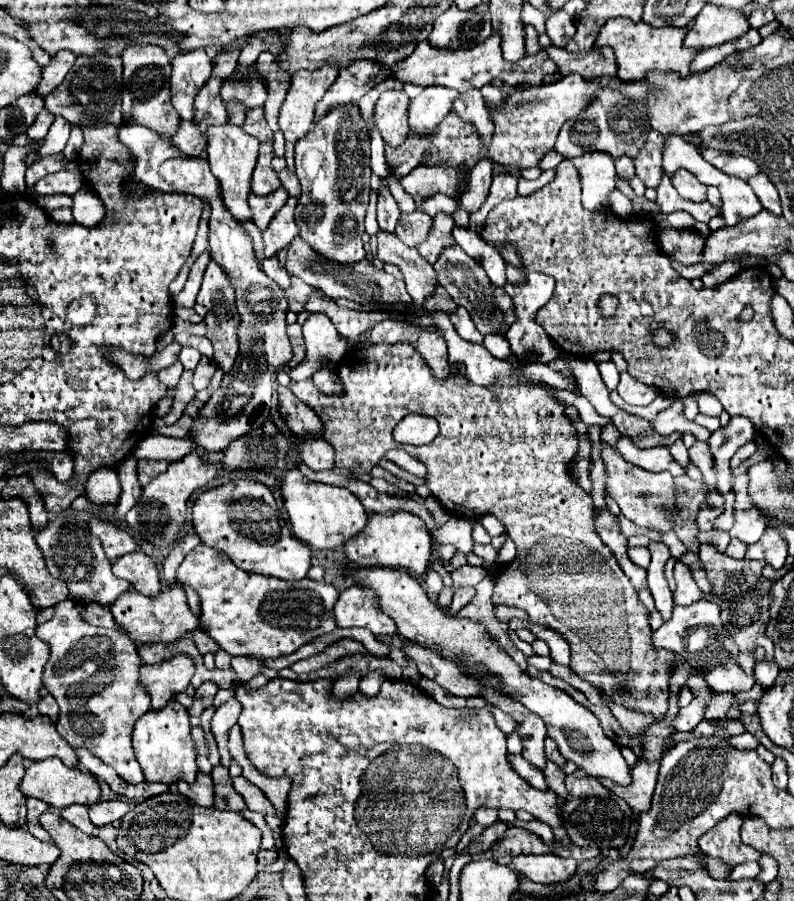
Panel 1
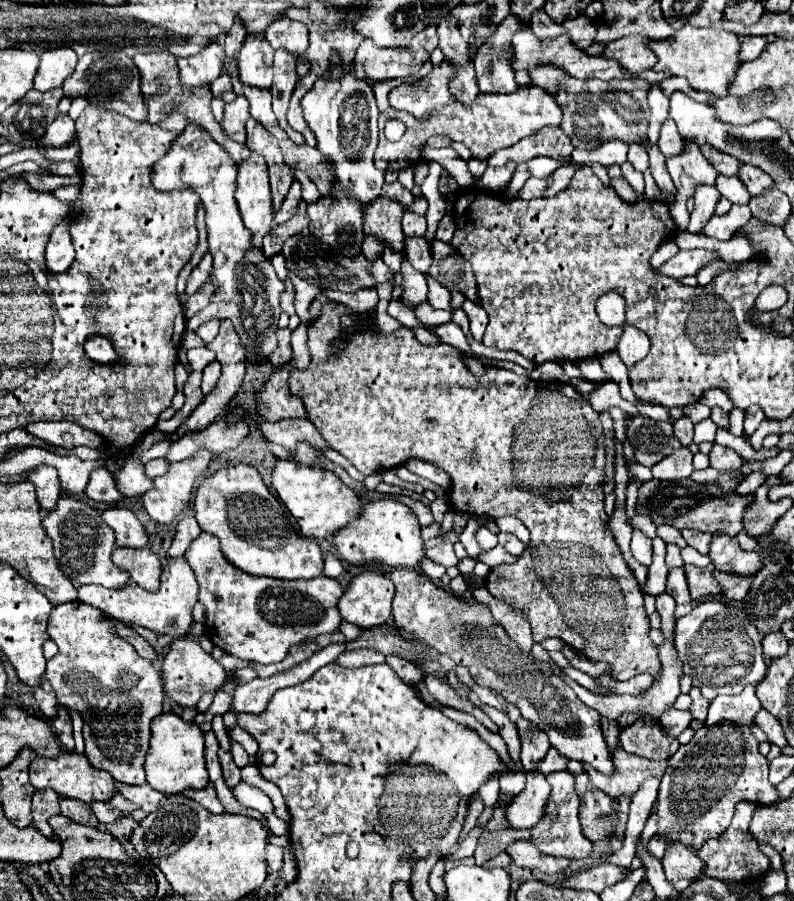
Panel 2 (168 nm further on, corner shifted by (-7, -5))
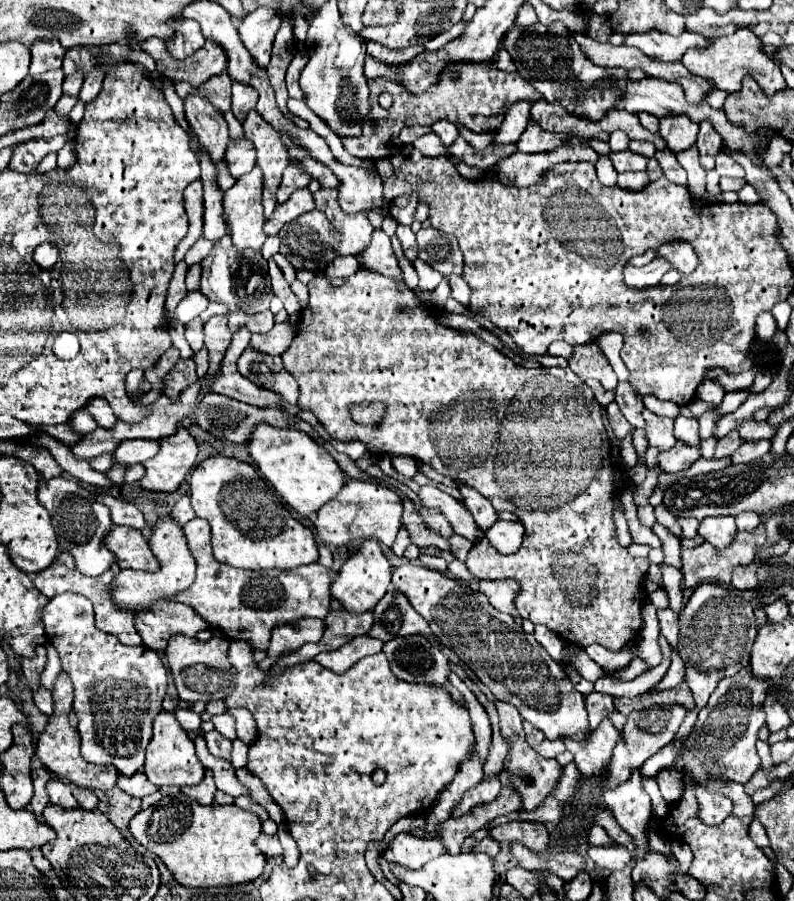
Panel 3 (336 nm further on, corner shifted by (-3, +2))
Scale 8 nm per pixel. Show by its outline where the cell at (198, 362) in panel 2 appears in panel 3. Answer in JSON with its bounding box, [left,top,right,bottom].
[185,319,203,351]

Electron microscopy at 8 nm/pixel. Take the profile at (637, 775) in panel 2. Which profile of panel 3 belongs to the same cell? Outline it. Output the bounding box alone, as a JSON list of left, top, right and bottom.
[565,717,621,775]

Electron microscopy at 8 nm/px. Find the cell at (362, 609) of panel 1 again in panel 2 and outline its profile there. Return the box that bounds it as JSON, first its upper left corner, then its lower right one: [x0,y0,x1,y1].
[339,572,395,630]

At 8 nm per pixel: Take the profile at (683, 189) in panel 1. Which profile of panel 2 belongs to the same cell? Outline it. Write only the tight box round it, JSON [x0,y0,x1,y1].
[667,142,717,230]

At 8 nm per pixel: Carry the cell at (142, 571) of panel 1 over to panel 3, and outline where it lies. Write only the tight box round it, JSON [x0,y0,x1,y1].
[105,525,159,571]

